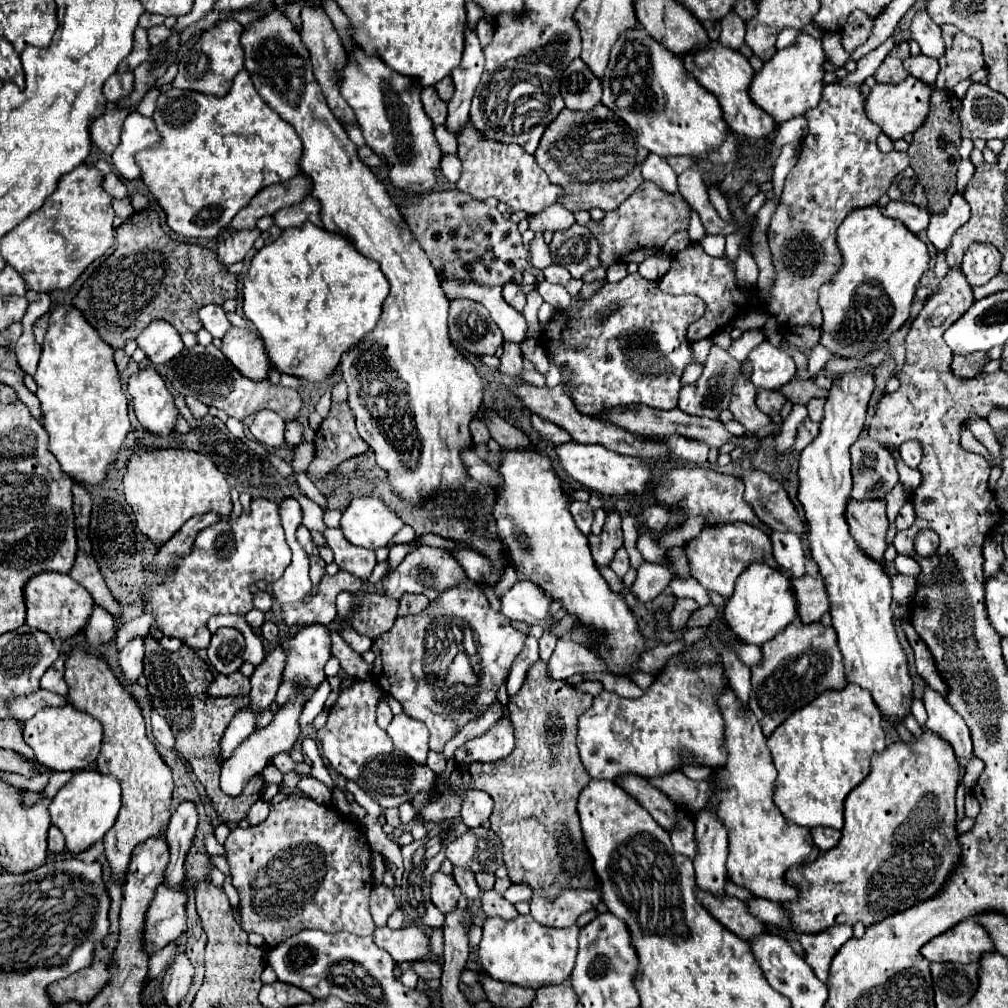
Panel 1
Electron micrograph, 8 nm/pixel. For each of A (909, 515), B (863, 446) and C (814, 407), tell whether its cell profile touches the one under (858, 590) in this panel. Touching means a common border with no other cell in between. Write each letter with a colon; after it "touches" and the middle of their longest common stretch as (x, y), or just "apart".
A: apart
B: touches (851, 466)
C: touches (824, 410)

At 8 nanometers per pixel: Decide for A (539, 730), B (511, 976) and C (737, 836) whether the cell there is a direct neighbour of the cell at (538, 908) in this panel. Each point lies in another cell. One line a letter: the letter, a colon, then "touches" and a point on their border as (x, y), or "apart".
A: touches (566, 889)
B: touches (549, 925)
C: apart

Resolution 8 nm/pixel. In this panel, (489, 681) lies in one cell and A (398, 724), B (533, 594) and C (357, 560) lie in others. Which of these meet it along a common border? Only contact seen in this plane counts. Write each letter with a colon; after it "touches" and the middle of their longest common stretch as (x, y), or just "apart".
A: touches (423, 722)
B: touches (505, 615)
C: apart

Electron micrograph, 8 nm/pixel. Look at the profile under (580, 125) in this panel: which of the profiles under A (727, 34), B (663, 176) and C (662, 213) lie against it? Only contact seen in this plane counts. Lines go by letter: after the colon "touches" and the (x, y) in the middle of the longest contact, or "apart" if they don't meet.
A: apart
B: touches (641, 167)
C: touches (627, 198)

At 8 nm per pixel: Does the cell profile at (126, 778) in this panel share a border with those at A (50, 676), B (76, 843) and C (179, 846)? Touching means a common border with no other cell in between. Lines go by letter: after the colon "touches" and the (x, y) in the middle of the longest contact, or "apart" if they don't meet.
A: touches (64, 676)
B: touches (120, 796)
C: touches (167, 823)

